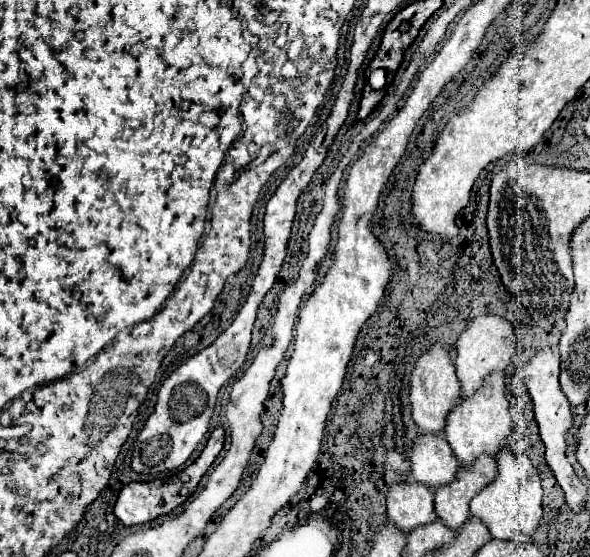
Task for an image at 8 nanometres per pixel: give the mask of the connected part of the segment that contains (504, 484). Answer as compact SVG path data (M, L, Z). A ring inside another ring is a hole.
M508 449L500 451L496 461L498 461L498 477L470 501L470 513L474 517L480 517L480 521L490 529L494 539L510 541L518 535L532 537L538 531L544 515L542 511L544 493L540 487L540 475L526 455L524 463L518 463L518 455L514 455Z

